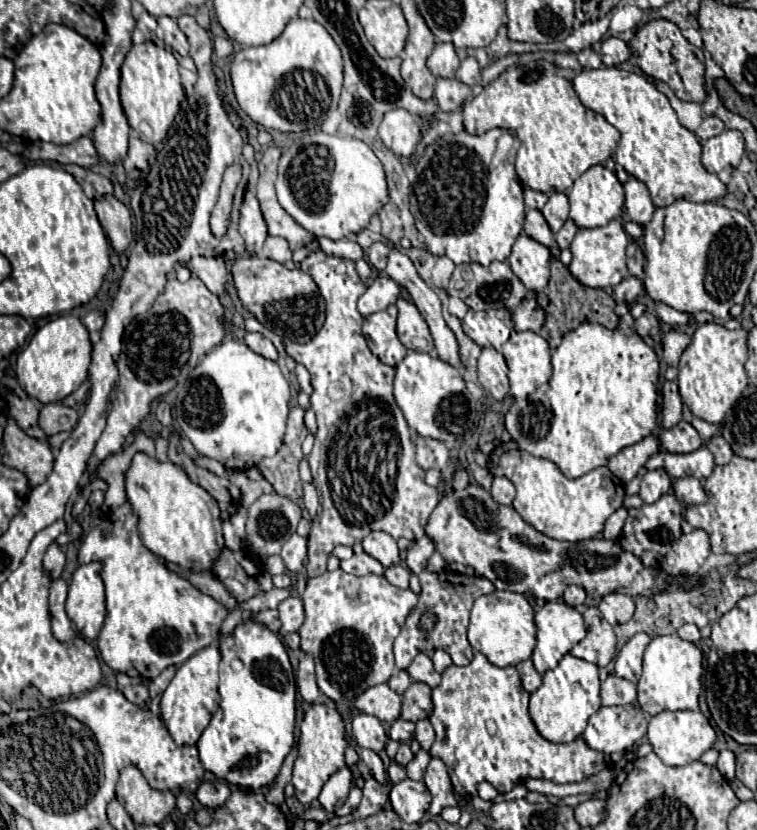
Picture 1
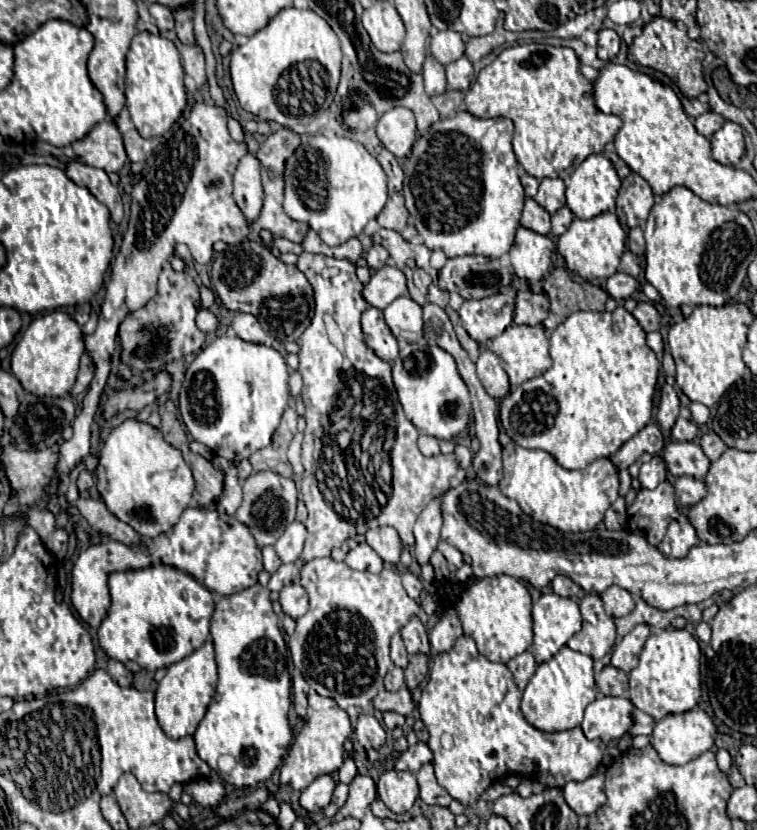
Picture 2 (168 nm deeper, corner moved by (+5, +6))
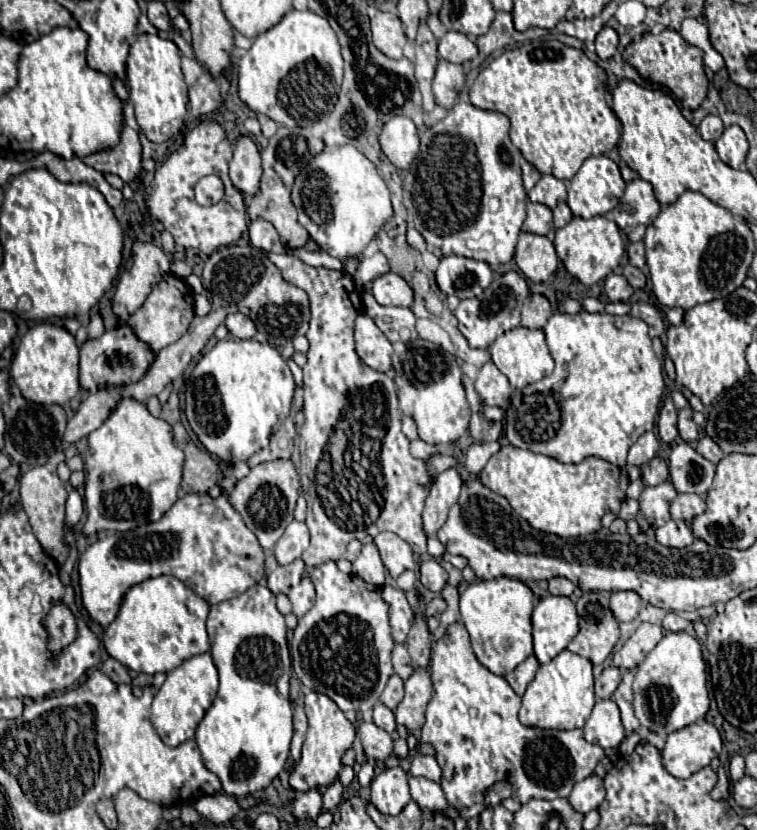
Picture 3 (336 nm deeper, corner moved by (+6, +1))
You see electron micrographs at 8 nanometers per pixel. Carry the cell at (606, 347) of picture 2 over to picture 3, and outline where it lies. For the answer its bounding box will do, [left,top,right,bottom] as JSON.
[505,312,665,468]

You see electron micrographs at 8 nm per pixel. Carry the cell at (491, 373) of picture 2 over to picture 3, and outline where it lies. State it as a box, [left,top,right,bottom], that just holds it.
[475,362,511,410]

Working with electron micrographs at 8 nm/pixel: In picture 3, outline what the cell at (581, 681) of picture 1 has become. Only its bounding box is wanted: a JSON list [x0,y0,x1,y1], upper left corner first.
[519,650,595,730]

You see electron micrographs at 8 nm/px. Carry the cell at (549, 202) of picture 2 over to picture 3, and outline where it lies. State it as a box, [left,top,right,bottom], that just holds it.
[529,174,567,208]

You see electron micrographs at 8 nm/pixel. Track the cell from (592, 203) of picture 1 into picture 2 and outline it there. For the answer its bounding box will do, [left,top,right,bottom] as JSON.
[566,155,620,219]

